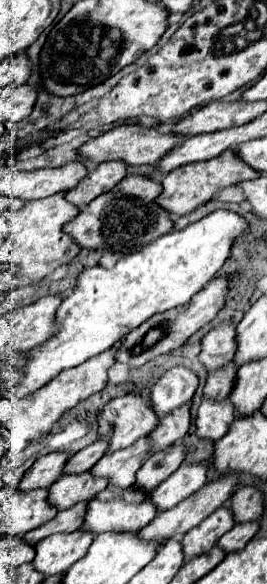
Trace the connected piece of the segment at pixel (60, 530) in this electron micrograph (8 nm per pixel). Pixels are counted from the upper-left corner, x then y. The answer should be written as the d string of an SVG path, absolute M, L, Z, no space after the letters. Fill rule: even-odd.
M81 502L81 504L75 504L73 508L69 508L69 510L65 510L65 512L59 512L53 520L49 520L49 522L45 522L43 526L27 532L27 534L23 536L23 542L35 546L39 540L43 540L43 538L47 538L47 536L51 536L51 534L69 534L69 532L79 530L81 524L83 524L85 506L87 506L87 504Z

